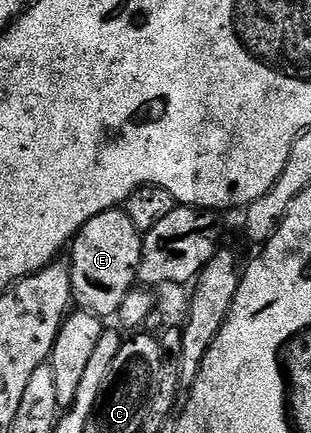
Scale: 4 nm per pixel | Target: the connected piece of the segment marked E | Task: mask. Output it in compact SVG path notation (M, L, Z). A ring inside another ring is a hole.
M111 208L94 218L90 218L90 222L86 222L86 226L82 226L82 230L70 245L70 253L72 252L72 260L70 259L72 295L75 303L83 311L93 312L95 316L101 318L115 317L122 298L126 298L130 289L137 287L136 275L138 274L138 266L142 262L143 245L142 233L136 229L134 222L130 222L128 215L120 208Z

